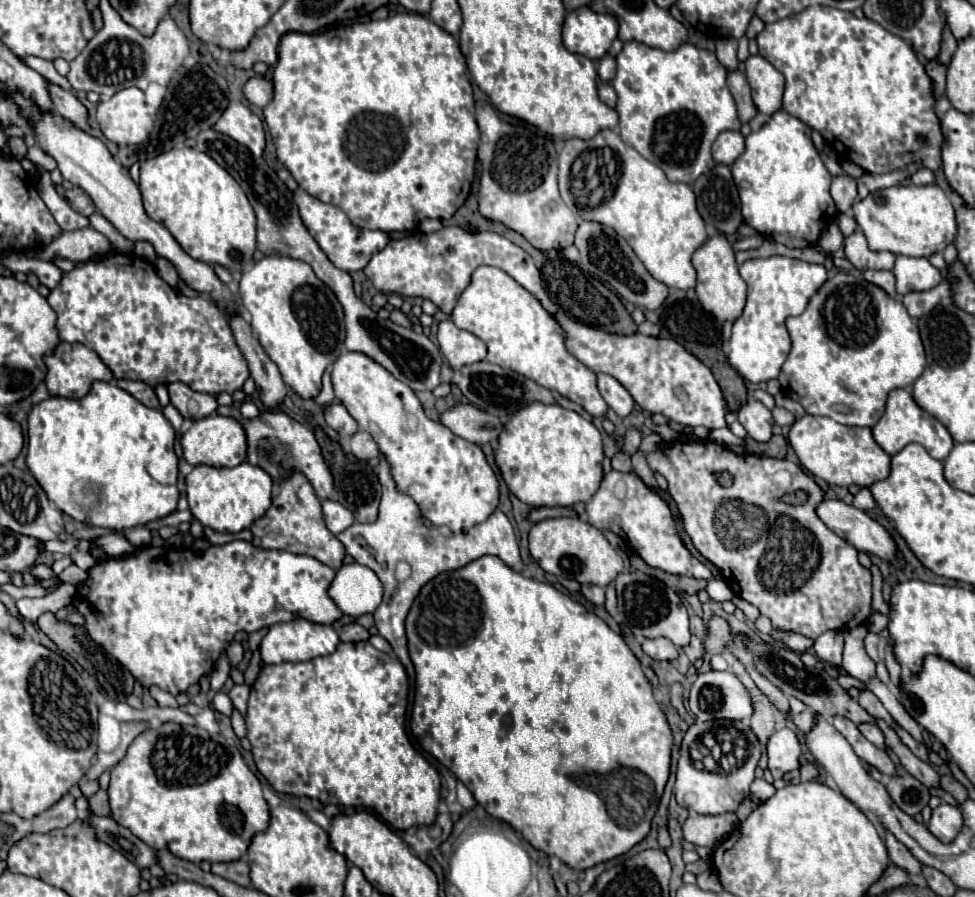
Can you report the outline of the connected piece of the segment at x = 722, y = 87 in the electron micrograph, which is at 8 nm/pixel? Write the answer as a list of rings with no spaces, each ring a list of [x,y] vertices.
[[[627,41],[617,55],[617,75],[611,81],[617,91],[621,139],[663,169],[669,181],[691,185],[715,165],[711,145],[717,135],[741,127],[725,79],[727,69],[713,51],[697,49],[691,43],[677,51],[663,51]]]

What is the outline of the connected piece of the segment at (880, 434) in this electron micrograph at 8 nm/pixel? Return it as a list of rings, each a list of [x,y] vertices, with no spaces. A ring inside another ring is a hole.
[[[893,389],[889,393],[887,409],[885,409],[883,417],[879,419],[879,423],[871,431],[873,431],[875,441],[881,445],[881,449],[885,453],[889,453],[889,455],[897,455],[897,451],[901,451],[909,443],[919,443],[919,445],[923,445],[927,449],[927,453],[931,457],[943,461],[949,455],[949,451],[953,449],[953,445],[955,445],[949,431],[933,415],[929,415],[925,409],[921,409],[915,403],[915,399],[911,397],[911,393],[905,391],[905,389]]]

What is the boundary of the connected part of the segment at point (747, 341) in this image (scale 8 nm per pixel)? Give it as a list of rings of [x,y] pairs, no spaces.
[[[781,255],[749,259],[739,267],[739,273],[747,283],[747,305],[743,315],[733,323],[733,335],[729,339],[729,363],[743,379],[751,383],[763,383],[779,375],[781,365],[791,351],[785,319],[789,315],[801,315],[809,305],[809,299],[829,277],[825,265]]]

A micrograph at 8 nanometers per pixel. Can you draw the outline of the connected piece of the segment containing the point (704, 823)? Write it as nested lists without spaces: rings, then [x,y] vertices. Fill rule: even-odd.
[[[735,813],[695,815],[685,821],[683,837],[685,837],[685,841],[689,841],[693,845],[705,845],[705,847],[715,849],[735,827],[737,827]]]

